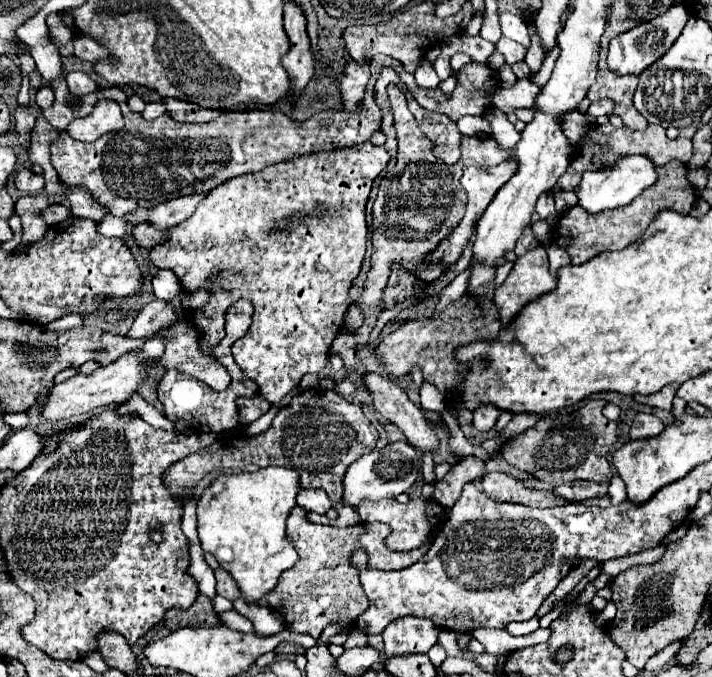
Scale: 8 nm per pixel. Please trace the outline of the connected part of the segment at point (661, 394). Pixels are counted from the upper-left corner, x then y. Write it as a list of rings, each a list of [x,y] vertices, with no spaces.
[[[668,384],[664,386],[662,390],[654,392],[654,394],[648,394],[648,396],[642,396],[642,394],[636,394],[634,400],[640,402],[640,404],[648,404],[648,406],[656,406],[656,408],[664,408],[664,410],[672,410],[672,400],[674,400],[674,392],[676,392],[678,384]]]

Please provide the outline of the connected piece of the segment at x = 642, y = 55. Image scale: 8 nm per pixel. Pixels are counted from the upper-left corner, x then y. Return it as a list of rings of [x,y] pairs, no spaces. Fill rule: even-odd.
[[[674,4],[664,14],[652,18],[650,22],[644,22],[638,28],[632,28],[630,32],[624,32],[622,36],[612,38],[608,48],[608,58],[606,58],[608,68],[618,76],[642,74],[650,64],[654,64],[660,56],[664,56],[664,52],[668,52],[668,48],[676,42],[676,36],[680,36],[688,18],[690,18],[690,12],[682,4]]]

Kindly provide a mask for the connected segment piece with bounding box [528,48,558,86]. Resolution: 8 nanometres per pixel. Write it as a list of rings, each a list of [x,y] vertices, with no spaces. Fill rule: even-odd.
[[[554,48],[552,56],[548,56],[548,60],[544,60],[542,68],[540,68],[536,74],[530,74],[530,76],[528,76],[528,80],[530,80],[532,84],[544,86],[544,84],[550,80],[550,74],[552,74],[552,68],[554,68],[554,62],[556,62],[556,52],[558,52],[558,48]]]

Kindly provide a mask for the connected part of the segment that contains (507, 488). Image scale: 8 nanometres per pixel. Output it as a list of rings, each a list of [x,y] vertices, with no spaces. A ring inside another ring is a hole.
[[[488,472],[482,478],[482,490],[498,500],[498,502],[518,502],[518,504],[528,504],[528,506],[566,506],[566,504],[576,504],[566,498],[556,496],[552,490],[542,492],[528,488],[522,480],[504,474],[504,472]]]

